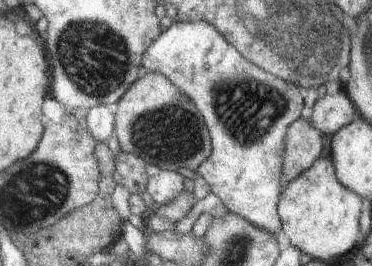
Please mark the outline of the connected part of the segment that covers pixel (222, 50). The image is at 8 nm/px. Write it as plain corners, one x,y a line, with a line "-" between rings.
205,20
173,21
169,29
147,49
142,67
146,72
166,75
181,93
185,93
193,103
199,103
199,113
205,119
205,125
211,127
211,139
215,139
215,155
203,161
197,172
209,183
211,191
224,203
229,212
250,221
255,227
277,235
282,230
278,203
284,185
282,167
289,134
287,127
293,125
301,117
301,111
304,111
299,89
249,63
245,57
239,55
239,51
213,23
207,23

